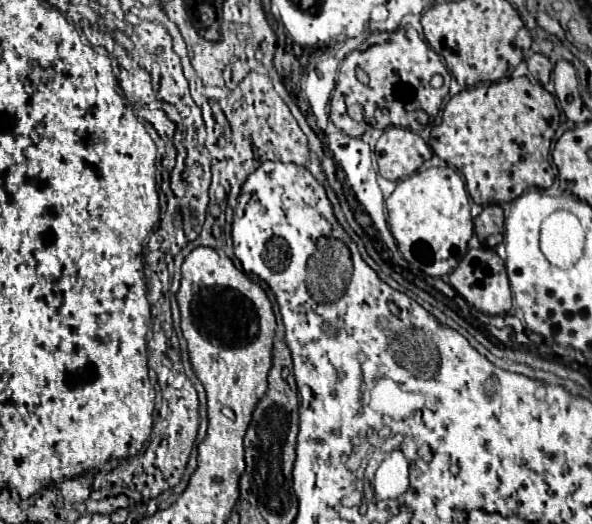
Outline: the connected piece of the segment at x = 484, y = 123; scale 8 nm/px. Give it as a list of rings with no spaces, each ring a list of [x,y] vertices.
[[[511,77],[489,87],[463,89],[461,93],[453,95],[443,109],[443,121],[431,131],[429,147],[445,163],[453,165],[463,173],[467,191],[477,205],[503,205],[515,201],[529,187],[549,189],[553,185],[555,175],[547,157],[557,127],[559,109],[551,93],[547,93],[539,83],[531,83],[527,77]]]

